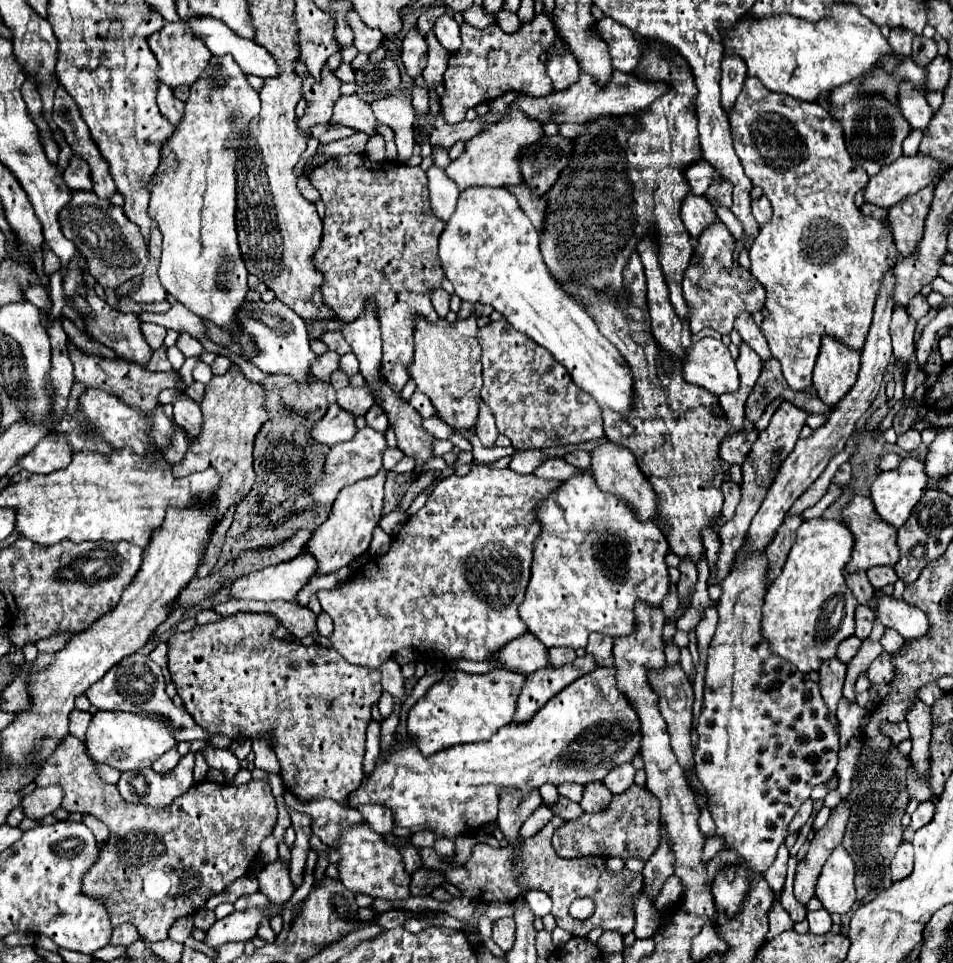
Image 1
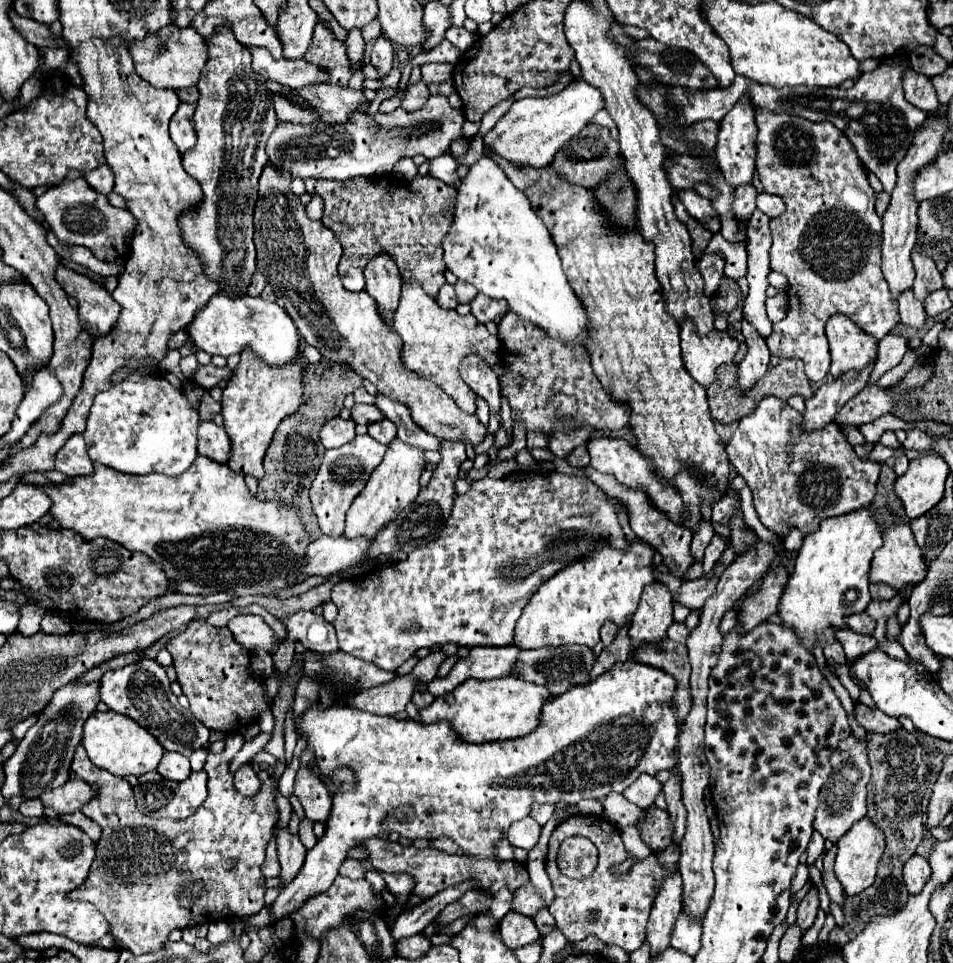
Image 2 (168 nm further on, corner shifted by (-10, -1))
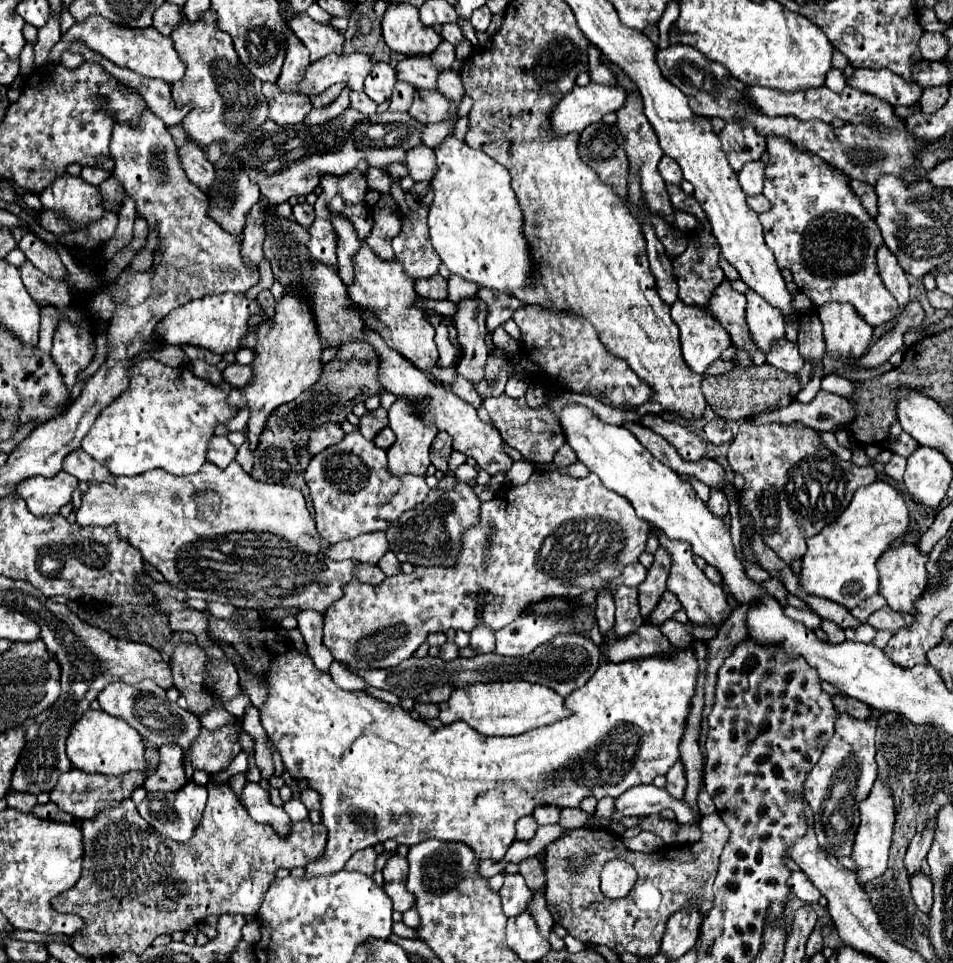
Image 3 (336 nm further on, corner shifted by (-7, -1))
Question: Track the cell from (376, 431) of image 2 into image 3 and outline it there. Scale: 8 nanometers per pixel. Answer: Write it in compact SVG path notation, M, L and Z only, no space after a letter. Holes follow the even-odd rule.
M387 426L387 428L383 428L383 432L379 432L379 436L375 436L375 446L379 446L379 448L389 448L391 444L393 444L393 440L395 440L395 434L391 432L391 428Z

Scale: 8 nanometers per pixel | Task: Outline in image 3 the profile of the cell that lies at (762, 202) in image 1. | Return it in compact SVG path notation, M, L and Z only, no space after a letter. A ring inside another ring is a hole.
M759 194L759 196L749 196L749 198L747 198L747 204L749 204L757 214L763 214L763 212L767 212L767 210L771 208L771 206L769 206L771 202L769 202L763 194Z

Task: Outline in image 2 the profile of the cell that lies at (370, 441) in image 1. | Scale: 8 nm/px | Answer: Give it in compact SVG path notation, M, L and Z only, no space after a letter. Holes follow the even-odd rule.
M356 436L352 442L344 444L342 448L336 450L326 450L324 462L312 482L310 488L310 500L314 506L314 514L318 516L320 530L326 536L342 536L344 534L344 522L346 522L346 512L352 506L354 498L362 492L366 486L370 474L374 468L382 462L382 456L386 452L386 446L378 444L372 436Z

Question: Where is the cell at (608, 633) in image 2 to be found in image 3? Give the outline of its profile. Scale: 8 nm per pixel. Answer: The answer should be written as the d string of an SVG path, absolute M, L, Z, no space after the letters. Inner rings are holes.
M611 594L599 596L599 602L597 602L597 624L599 624L599 632L603 636L607 636L607 632L613 630L615 604L613 604L613 596Z

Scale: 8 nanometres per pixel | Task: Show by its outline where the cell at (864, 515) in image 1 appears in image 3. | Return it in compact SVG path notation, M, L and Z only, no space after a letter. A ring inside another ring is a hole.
M901 544L897 548L887 548L887 552L883 552L883 556L879 556L879 564L877 564L877 572L879 572L879 594L887 600L887 604L893 610L899 612L913 612L913 602L923 594L925 586L927 586L927 570L925 570L925 562L927 562L927 554L919 552L919 548L915 544Z

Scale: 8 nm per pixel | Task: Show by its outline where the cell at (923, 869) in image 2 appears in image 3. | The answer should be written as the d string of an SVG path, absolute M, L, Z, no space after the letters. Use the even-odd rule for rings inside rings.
M915 872L915 876L911 876L909 884L911 884L911 894L913 894L913 900L915 900L917 908L927 914L931 910L931 904L933 904L931 878L925 876L923 872Z

